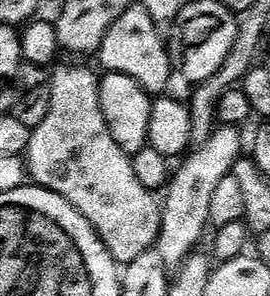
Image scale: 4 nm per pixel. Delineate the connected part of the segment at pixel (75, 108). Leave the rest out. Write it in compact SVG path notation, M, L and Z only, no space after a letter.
M88 64L61 65L52 70L49 78L51 87L51 107L47 107L47 116L43 123L33 129L31 143L27 154L27 173L32 184L58 193L99 235L99 239L107 247L107 251L116 259L118 266L131 263L131 259L143 255L143 251L154 248L161 230L162 202L154 190L143 187L135 175L133 158L115 143L111 131L107 127L107 119L103 119L103 107L99 103L98 74L88 69Z

